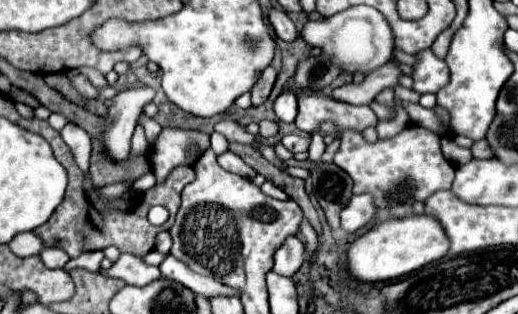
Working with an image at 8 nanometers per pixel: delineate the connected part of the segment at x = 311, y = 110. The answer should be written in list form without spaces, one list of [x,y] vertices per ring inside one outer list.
[[[300,95],[298,97],[298,115],[296,127],[304,133],[314,133],[322,121],[334,121],[340,131],[358,129],[364,131],[370,125],[378,123],[376,113],[370,105],[350,105],[344,101],[334,101],[332,97],[322,95]]]

